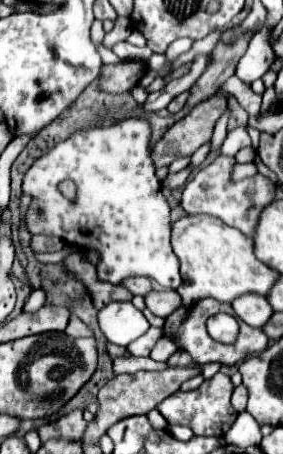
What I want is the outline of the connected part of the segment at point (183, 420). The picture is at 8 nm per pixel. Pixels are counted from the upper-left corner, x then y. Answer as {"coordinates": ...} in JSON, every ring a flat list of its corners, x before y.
{"coordinates":[[216,373,212,379,204,381,198,389,194,391,176,391,168,399,164,399,156,409,164,415,164,419,170,425,186,425,194,431,194,435,216,435,222,437,228,427,234,421,234,409,230,405,230,395,232,395,232,381,224,373]]}

